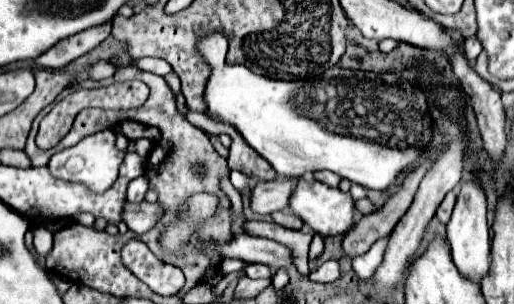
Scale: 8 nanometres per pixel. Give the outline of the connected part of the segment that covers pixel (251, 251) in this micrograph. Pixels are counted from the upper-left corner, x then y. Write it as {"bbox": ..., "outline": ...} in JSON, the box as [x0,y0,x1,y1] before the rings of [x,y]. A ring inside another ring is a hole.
{"bbox":[209,235,293,267],"outline":[[[235,235],[231,243],[223,247],[209,247],[219,251],[223,257],[235,257],[243,259],[245,263],[263,263],[267,267],[289,267],[293,265],[291,249],[283,247],[281,243],[275,243],[273,239],[265,237],[251,237],[251,235]]]}

